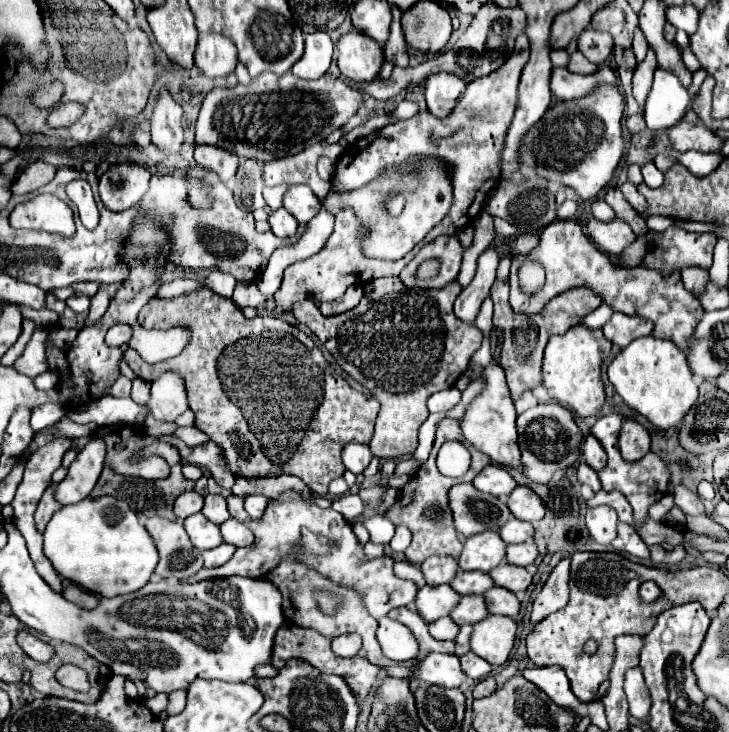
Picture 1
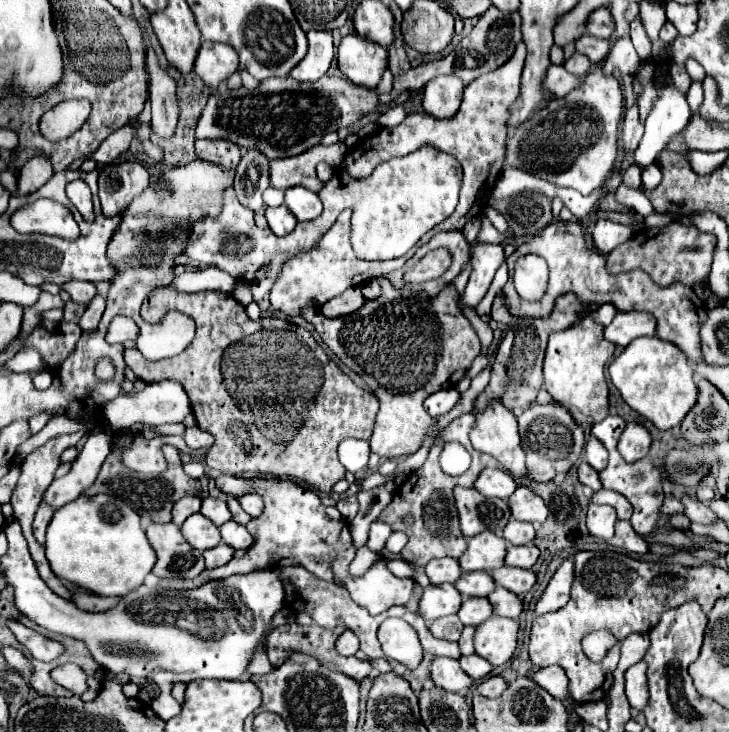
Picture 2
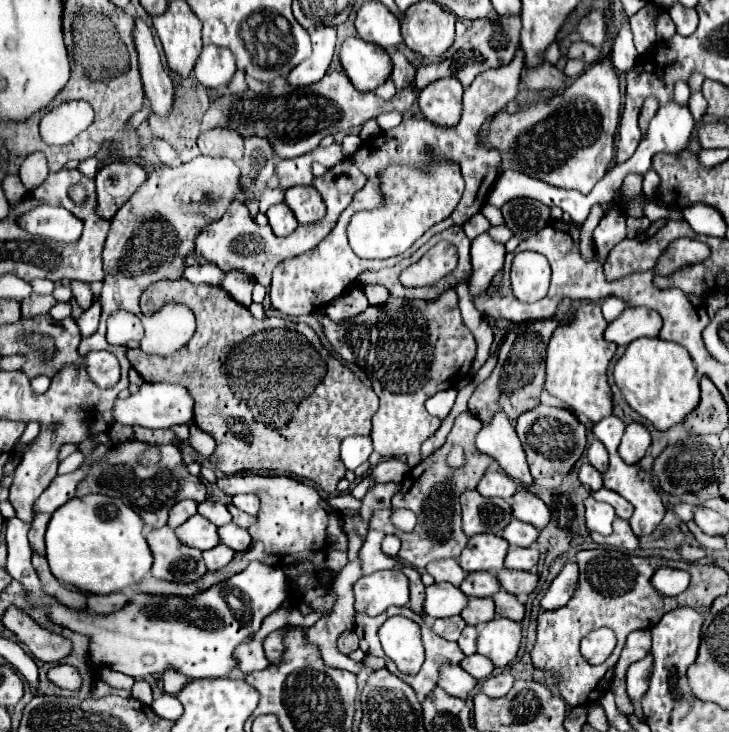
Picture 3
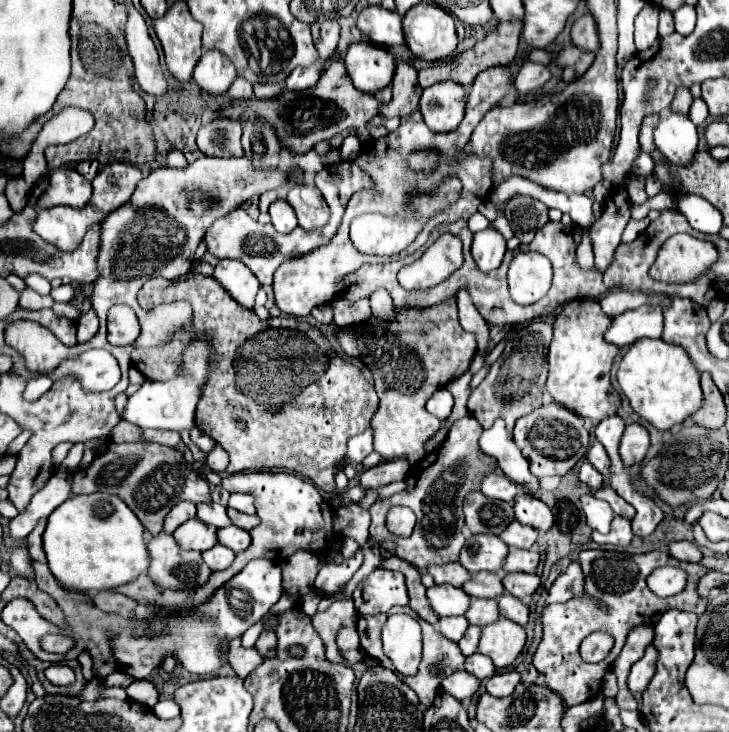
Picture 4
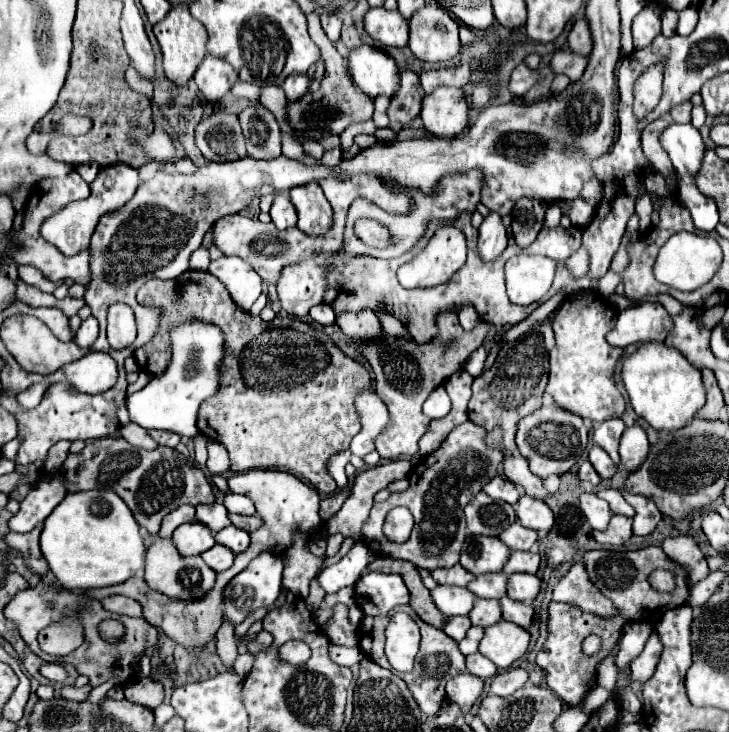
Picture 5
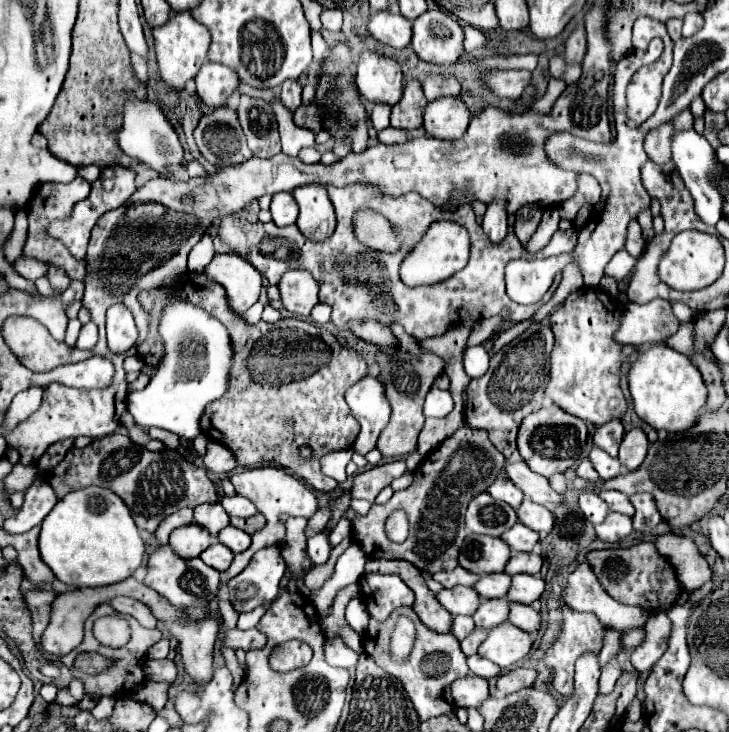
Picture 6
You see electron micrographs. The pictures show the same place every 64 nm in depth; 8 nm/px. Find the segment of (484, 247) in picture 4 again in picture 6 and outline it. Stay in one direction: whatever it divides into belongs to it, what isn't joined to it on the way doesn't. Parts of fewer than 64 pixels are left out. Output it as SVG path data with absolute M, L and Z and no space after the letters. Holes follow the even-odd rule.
M492 202L492 204L488 204L488 210L486 210L484 218L482 218L482 228L484 228L486 238L492 244L500 244L506 238L508 224L506 224L504 202Z

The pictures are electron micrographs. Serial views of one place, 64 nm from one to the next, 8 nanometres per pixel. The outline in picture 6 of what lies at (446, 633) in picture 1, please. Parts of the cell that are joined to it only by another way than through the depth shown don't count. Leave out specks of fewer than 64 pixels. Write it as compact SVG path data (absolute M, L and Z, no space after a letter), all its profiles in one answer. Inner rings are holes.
M456 616L454 622L452 622L452 626L450 626L450 632L458 640L464 640L472 630L474 630L474 620L470 616Z

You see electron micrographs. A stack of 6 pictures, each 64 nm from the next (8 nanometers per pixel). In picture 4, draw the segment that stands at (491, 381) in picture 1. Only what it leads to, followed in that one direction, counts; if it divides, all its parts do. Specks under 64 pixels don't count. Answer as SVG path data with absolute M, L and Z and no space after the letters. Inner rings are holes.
M496 420L492 428L484 430L478 442L484 454L498 460L498 466L512 482L528 488L530 492L538 490L538 478L528 470L528 460L522 456L520 448L516 448L516 442L510 436L504 420Z

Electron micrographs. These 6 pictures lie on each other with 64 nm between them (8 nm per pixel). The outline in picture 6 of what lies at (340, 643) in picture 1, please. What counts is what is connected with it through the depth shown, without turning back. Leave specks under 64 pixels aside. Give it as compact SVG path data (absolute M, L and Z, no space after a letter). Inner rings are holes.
M350 584L346 588L342 588L334 600L334 606L332 606L332 612L328 618L322 620L322 630L328 638L340 638L340 630L348 626L346 618L344 618L344 612L346 612L346 606L348 606L348 600L358 596L360 594L360 586L358 584Z

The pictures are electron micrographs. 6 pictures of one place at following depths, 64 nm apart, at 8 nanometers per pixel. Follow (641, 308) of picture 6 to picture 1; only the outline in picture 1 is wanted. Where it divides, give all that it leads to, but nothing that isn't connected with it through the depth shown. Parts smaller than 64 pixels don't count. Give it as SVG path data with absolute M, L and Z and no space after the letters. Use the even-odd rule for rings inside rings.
M614 312L602 330L604 330L604 336L612 344L626 348L632 340L642 338L642 336L650 336L652 334L652 322L646 318L640 318L640 316L626 316L626 314Z

